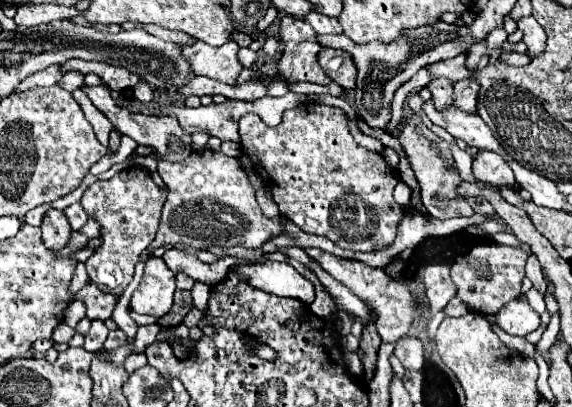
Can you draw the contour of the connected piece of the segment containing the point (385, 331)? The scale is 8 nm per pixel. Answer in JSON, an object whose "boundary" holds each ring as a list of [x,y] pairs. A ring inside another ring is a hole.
{"boundary":[[[306,248],[306,254],[314,258],[332,278],[348,286],[362,302],[366,302],[366,306],[376,314],[376,330],[382,342],[396,342],[406,334],[412,324],[412,318],[416,316],[416,300],[410,296],[408,288],[402,282],[390,280],[382,268],[370,268],[356,260],[344,260],[318,248]]]}

